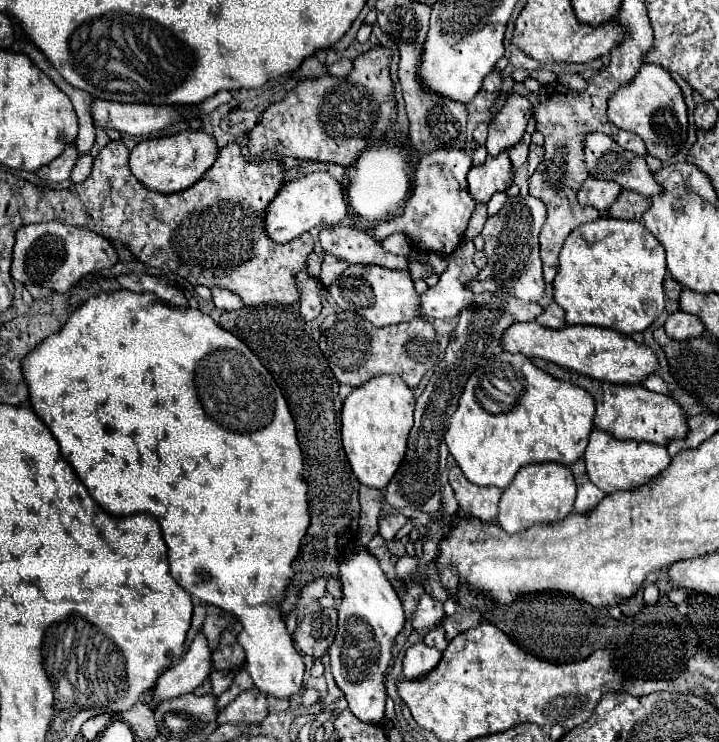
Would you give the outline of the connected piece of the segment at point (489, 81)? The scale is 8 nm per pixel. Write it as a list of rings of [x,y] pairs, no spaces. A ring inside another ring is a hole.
[[[493,69],[487,77],[485,77],[485,81],[483,81],[483,89],[485,91],[489,91],[489,93],[493,93],[493,91],[499,91],[501,89],[501,85],[503,85],[503,73],[501,71],[497,71],[497,69]]]

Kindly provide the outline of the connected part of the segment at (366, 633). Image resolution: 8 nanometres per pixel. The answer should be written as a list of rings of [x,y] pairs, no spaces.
[[[359,543],[339,561],[337,579],[343,597],[339,603],[337,637],[329,649],[331,671],[353,715],[363,723],[379,723],[385,713],[383,675],[391,661],[391,645],[405,625],[405,613],[393,585],[379,567],[379,559]]]

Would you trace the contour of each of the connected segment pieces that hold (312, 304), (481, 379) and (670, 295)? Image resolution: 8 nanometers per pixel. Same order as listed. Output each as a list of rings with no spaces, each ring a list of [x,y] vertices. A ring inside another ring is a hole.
[[[301,271],[297,275],[297,287],[301,291],[301,299],[299,299],[299,313],[305,321],[315,319],[321,313],[321,291],[323,285],[317,279],[311,279],[305,271]]]
[[[501,353],[489,359],[487,367],[477,369],[459,397],[457,411],[451,417],[449,429],[445,433],[445,443],[455,463],[461,467],[463,475],[481,487],[499,487],[505,489],[519,467],[527,463],[555,461],[561,465],[569,465],[583,457],[583,451],[589,441],[589,433],[593,429],[595,403],[593,397],[571,383],[563,383],[545,371],[537,369],[525,355],[519,353]]]
[[[667,277],[665,279],[665,297],[671,301],[677,301],[679,293],[681,293],[681,285],[673,277]]]

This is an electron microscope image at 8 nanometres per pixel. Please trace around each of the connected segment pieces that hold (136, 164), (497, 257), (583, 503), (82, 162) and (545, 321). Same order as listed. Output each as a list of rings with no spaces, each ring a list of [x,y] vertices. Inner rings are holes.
[[[183,131],[171,137],[147,139],[131,149],[129,169],[151,191],[177,193],[189,189],[203,173],[213,165],[217,157],[217,145],[209,133],[203,131]]]
[[[521,171],[517,173],[515,183],[521,185],[521,193],[517,197],[509,197],[503,209],[485,221],[481,235],[485,239],[487,267],[479,271],[479,277],[473,281],[471,289],[473,293],[509,293],[521,301],[539,303],[545,295],[543,263],[539,257],[539,231],[545,223],[547,211],[543,201],[537,201],[529,195],[527,177],[523,177]]]
[[[585,481],[577,487],[577,497],[575,497],[575,511],[577,513],[587,513],[591,511],[601,499],[605,497],[605,493],[601,493],[601,489],[597,489],[597,485],[593,485],[591,481]]]
[[[81,155],[79,161],[77,161],[77,165],[73,167],[71,181],[73,181],[73,183],[85,181],[85,179],[91,175],[91,165],[93,165],[93,157],[91,157],[91,155]]]
[[[551,303],[545,309],[545,313],[541,317],[537,317],[537,323],[541,323],[543,327],[551,327],[551,329],[563,329],[567,325],[565,311],[557,303]]]

